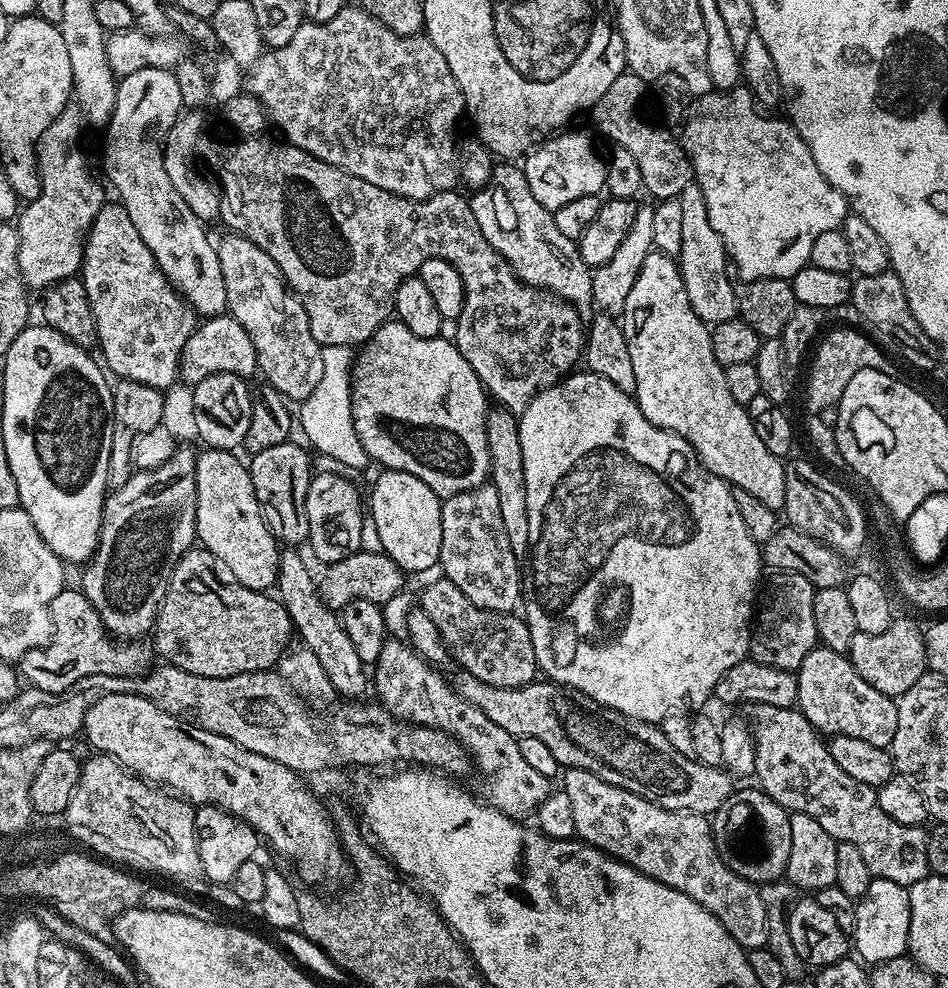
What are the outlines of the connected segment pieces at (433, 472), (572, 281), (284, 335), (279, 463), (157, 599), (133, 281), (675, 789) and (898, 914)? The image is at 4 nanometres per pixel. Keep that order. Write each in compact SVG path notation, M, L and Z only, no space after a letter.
M389 318L372 335L372 339L363 345L361 352L364 353L361 356L359 353L352 370L354 430L358 430L358 442L362 442L369 461L376 463L377 460L381 464L379 467L384 470L393 468L394 470L402 470L406 474L414 474L414 478L422 478L422 482L426 482L426 486L430 486L430 490L434 490L434 494L441 498L477 488L480 484L485 483L489 479L488 467L490 466L490 450L486 442L486 418L490 411L490 397L485 392L484 384L478 378L478 374L474 374L470 362L466 362L466 358L462 358L462 354L456 349L455 343L451 339L444 339L443 335L434 338L418 338L418 334L406 330L406 326L402 326L400 320Z
M497 163L488 185L471 193L470 203L474 218L478 218L478 230L482 230L489 249L506 258L523 284L560 297L581 314L591 313L594 308L592 269L582 262L577 241L566 238L558 230L552 217L553 209L542 206L542 202L530 194L530 182L526 182L523 167L516 165L515 168L512 164L515 163Z
M228 234L224 241L216 244L218 264L222 266L222 278L226 282L226 298L228 299L227 315L232 316L250 334L250 342L254 342L256 351L256 367L259 375L267 384L274 386L289 402L299 402L314 394L314 386L318 386L322 378L322 345L310 334L310 322L299 296L288 287L284 275L278 270L274 258L266 254L243 234Z
M295 442L269 446L267 450L255 453L248 464L248 473L254 482L254 494L266 526L284 546L300 546L308 539L306 494L310 490L314 469L308 461L309 449L304 448L299 448Z
M177 447L173 456L156 469L142 469L133 471L132 477L129 478L121 488L114 488L109 491L104 502L104 517L100 523L100 541L96 547L96 552L87 564L83 565L84 585L82 591L90 603L94 606L94 610L98 610L98 618L102 618L104 628L108 631L109 636L119 638L124 642L136 642L153 631L154 621L160 604L166 598L166 590L170 582L170 574L174 570L174 566L182 558L182 554L186 554L189 548L197 543L196 538L196 458L197 449Z
M105 203L94 218L88 235L84 238L84 263L81 264L78 275L86 286L90 310L94 310L96 343L103 367L113 377L142 382L161 390L168 390L172 383L177 383L182 350L190 339L190 334L194 334L198 317L188 301L168 281L166 274L162 274L156 256L148 249L146 242L142 242L138 230L134 230L134 222L130 222L130 214L126 214L120 203Z
M466 671L459 673L460 681L455 681L456 693L470 706L478 706L490 722L502 726L506 734L522 738L539 738L558 758L558 762L564 768L581 768L590 770L590 774L598 774L606 782L614 786L622 786L622 790L630 790L658 806L662 806L671 812L693 812L699 816L714 814L726 802L726 798L734 791L733 777L723 767L715 768L706 766L686 754L678 754L674 746L670 746L666 734L654 724L648 724L645 720L635 720L618 710L610 710L594 698L582 694L573 688L567 688L564 684L551 682L533 682L526 686L507 688L506 686L490 686L490 682L482 682L474 678L474 674Z
M874 878L866 886L866 894L856 900L856 925L850 933L854 952L865 965L890 962L908 951L908 927L910 926L910 894L908 888L886 878Z

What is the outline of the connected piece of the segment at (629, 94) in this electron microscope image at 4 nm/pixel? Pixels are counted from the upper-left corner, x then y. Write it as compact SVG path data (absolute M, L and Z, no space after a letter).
M625 70L614 80L614 86L597 102L594 109L596 124L612 139L613 145L621 144L630 150L630 155L638 161L642 169L643 191L653 196L653 201L674 200L686 190L686 186L693 183L692 163L686 153L684 145L676 140L664 128L659 128L652 121L644 99L650 96L649 85L638 74Z

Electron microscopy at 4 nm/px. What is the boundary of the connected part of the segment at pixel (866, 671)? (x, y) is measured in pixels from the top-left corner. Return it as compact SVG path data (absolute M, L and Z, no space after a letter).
M893 619L891 626L882 630L882 634L854 634L854 642L850 642L847 657L851 660L854 670L874 686L874 690L882 690L882 694L899 698L928 672L926 662L926 642L924 628L912 620Z

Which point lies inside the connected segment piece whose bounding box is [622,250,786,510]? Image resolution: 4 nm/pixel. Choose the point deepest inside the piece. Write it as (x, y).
(680, 386)

